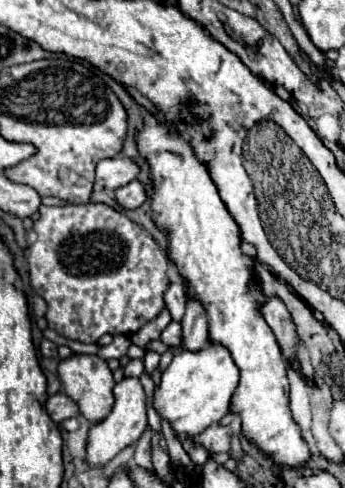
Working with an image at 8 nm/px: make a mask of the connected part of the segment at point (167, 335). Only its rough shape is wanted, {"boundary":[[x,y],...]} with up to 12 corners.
{"boundary":[[179,322],[163,330],[161,340],[167,346],[181,348],[183,332]]}

